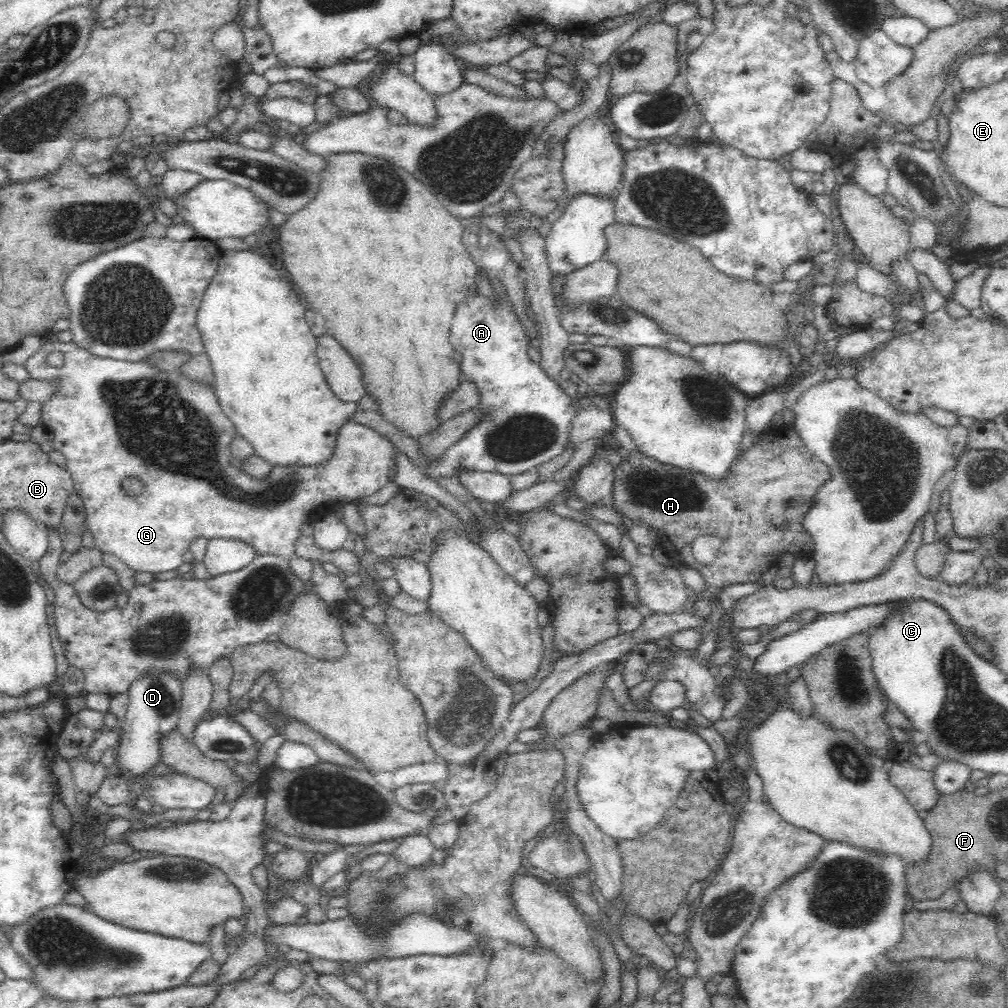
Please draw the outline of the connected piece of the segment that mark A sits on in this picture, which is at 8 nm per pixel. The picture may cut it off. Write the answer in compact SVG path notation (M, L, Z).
M486 294L464 300L464 304L454 310L454 320L450 328L450 344L460 352L460 370L466 380L471 380L482 395L479 396L479 406L485 412L483 419L471 430L464 433L442 456L426 467L421 467L428 478L454 475L458 466L468 470L499 472L503 475L515 475L558 456L569 444L570 424L576 414L574 399L570 398L559 385L552 380L538 363L528 356L528 341L523 323L514 315L515 311L503 299L497 303L488 300Z

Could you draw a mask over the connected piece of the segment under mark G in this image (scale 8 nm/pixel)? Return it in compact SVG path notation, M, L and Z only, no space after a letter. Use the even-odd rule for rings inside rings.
M72 341L64 343L42 342L39 350L30 356L24 363L26 370L29 372L29 378L32 380L59 380L61 382L54 394L46 401L41 403L41 420L44 427L48 427L54 434L52 441L53 448L61 452L67 460L66 469L70 472L75 488L75 492L82 496L82 502L86 509L86 528L92 533L95 539L95 546L102 552L114 554L128 568L132 568L135 572L150 572L150 574L158 574L158 572L168 572L168 570L176 570L183 562L184 553L189 548L190 542L194 538L204 536L208 541L213 538L229 538L230 540L241 540L249 544L257 554L270 554L282 556L290 559L296 556L294 552L294 544L300 538L300 526L302 524L311 523L326 513L336 509L338 506L348 502L357 502L364 496L370 496L378 492L392 477L393 461L396 449L392 447L392 443L381 434L376 433L374 429L366 427L366 425L358 424L354 421L346 422L340 428L337 434L335 451L329 461L316 466L278 466L273 465L271 473L263 479L254 479L243 472L242 469L230 465L231 448L230 443L236 436L236 428L232 422L223 413L222 407L215 395L215 389L212 384L205 382L196 382L186 378L179 369L176 370L160 370L157 366L149 364L145 360L138 362L128 362L126 360L114 360L111 358L102 358L88 352L85 348L80 348ZM50 352L61 352L64 355L64 363L61 367L48 365L46 356ZM128 476L138 476L144 484L144 490L140 496L130 496L126 494L121 487L121 482Z

